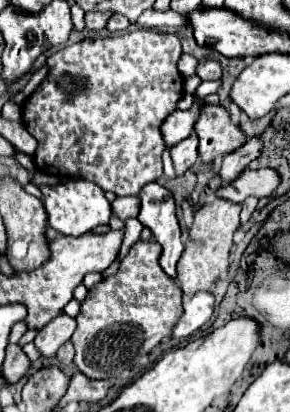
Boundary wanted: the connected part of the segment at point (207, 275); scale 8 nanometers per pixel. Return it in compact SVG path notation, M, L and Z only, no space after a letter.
M216 198L212 204L204 204L194 214L194 224L188 232L190 240L184 244L184 252L178 260L178 284L186 300L200 290L208 290L220 278L220 274L228 272L232 234L240 226L238 214L240 214L240 204L232 204L220 198Z

